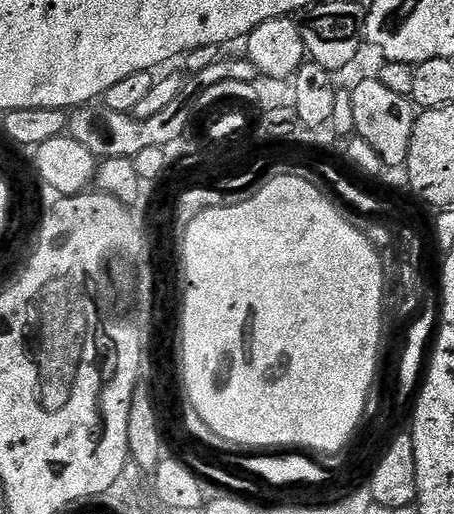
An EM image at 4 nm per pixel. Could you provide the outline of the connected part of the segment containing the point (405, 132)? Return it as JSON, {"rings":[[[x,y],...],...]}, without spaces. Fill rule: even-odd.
{"rings":[[[375,76],[361,79],[356,86],[350,87],[350,91],[353,100],[355,134],[376,150],[377,156],[381,156],[384,167],[402,167],[407,160],[409,140],[417,117],[416,107],[410,97],[397,95],[392,89],[385,88]]]}

